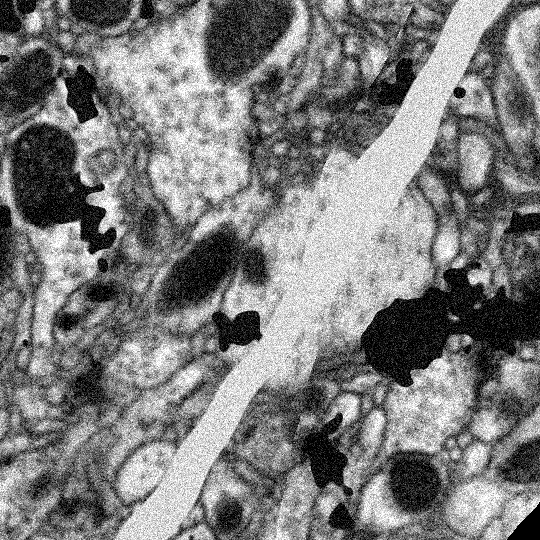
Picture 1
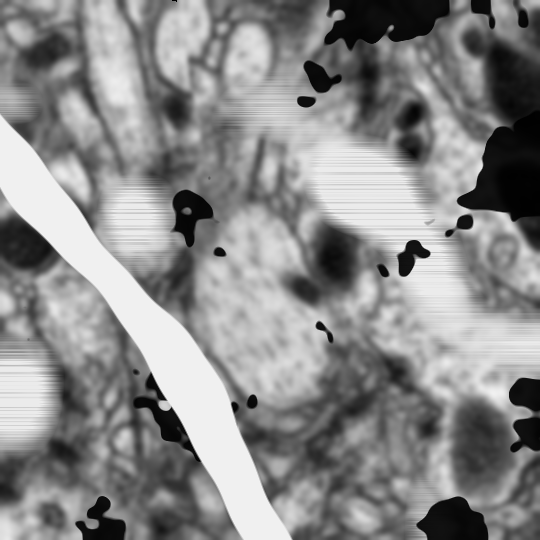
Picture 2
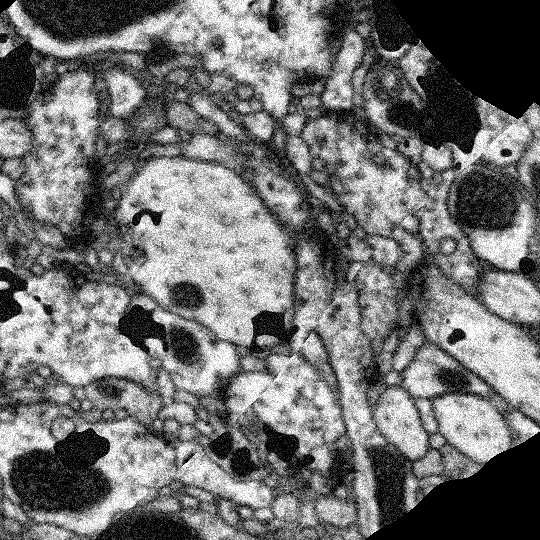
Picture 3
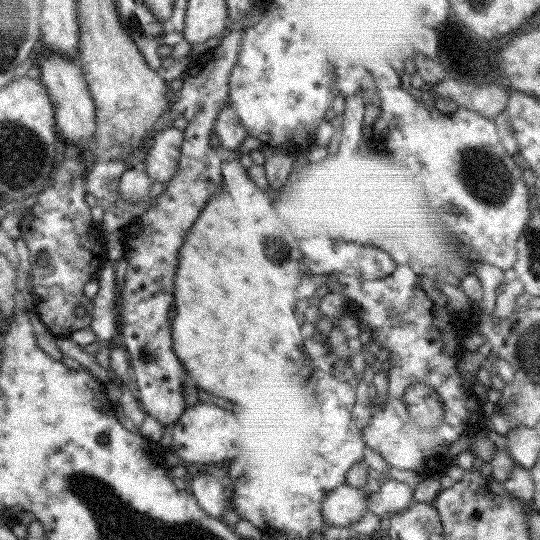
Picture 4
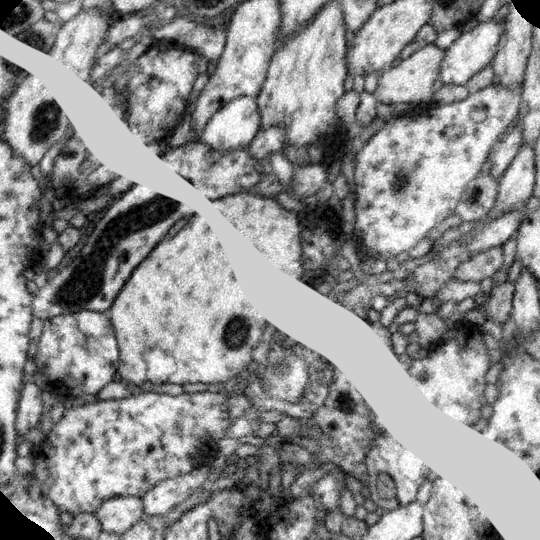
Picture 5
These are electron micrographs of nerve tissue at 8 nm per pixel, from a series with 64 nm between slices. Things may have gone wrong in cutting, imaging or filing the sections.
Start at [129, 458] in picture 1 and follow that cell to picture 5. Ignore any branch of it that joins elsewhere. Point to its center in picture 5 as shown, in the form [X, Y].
[410, 82]

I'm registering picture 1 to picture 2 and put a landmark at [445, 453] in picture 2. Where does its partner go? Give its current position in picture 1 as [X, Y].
[276, 51]

